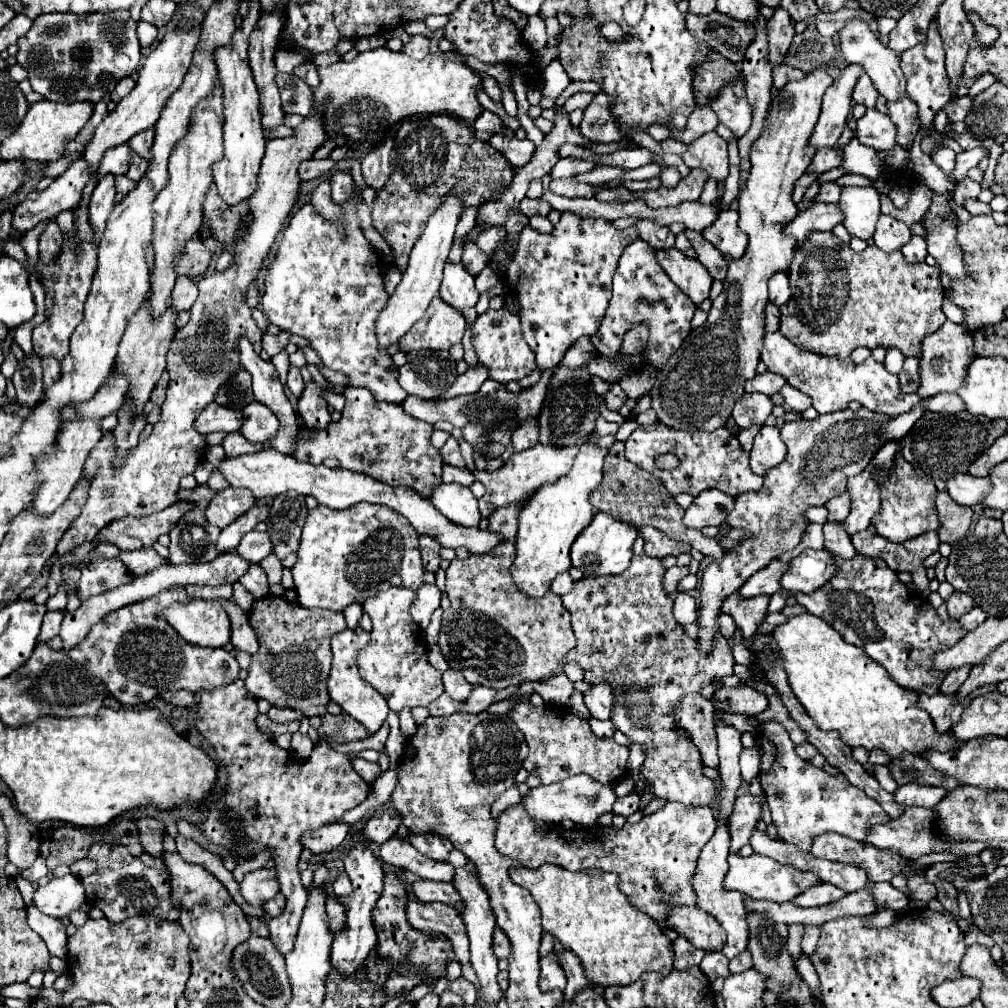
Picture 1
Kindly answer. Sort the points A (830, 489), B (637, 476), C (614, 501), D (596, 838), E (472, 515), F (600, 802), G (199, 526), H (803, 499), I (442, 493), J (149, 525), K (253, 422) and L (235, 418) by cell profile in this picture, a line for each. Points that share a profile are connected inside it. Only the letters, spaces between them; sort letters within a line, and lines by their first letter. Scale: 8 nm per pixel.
A H
B C
D
E I
F
G
J
K
L

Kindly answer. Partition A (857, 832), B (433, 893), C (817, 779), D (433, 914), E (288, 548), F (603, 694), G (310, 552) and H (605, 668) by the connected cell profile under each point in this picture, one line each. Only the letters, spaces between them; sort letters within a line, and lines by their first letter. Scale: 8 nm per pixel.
A C
B
D
E
F
G
H

